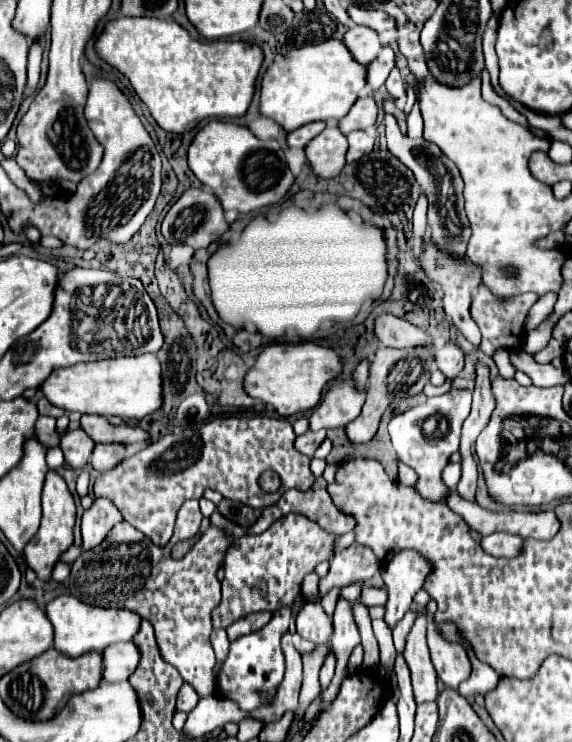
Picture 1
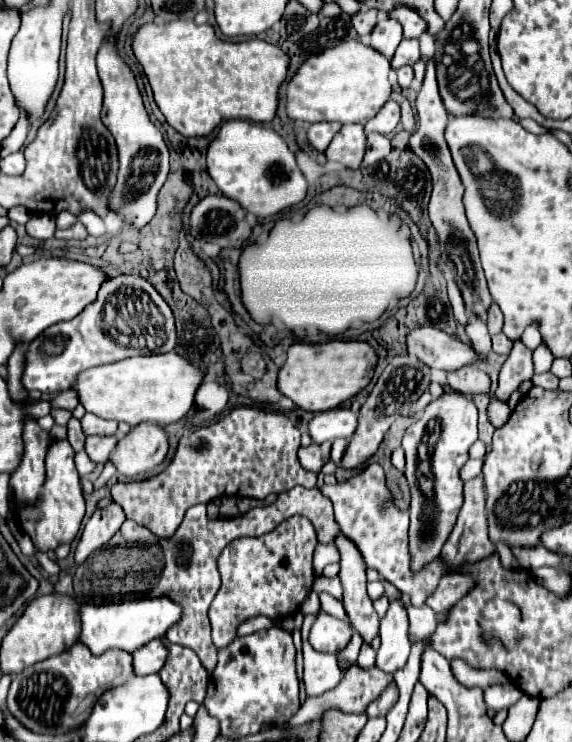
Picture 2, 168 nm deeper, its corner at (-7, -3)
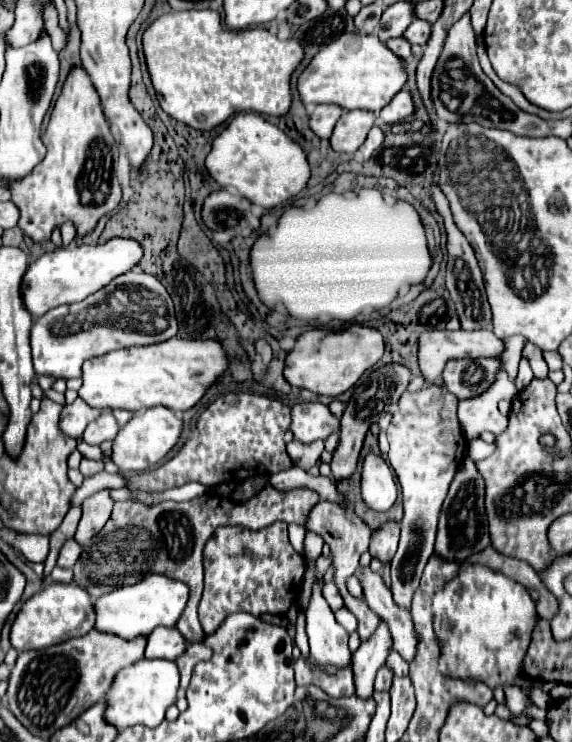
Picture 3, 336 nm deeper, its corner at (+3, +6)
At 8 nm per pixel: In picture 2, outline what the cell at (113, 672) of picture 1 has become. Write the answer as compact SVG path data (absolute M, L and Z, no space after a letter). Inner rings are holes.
M152 640L144 644L142 648L132 652L132 666L136 676L146 676L146 674L156 674L158 668L162 668L166 660L166 648L162 648L160 640Z

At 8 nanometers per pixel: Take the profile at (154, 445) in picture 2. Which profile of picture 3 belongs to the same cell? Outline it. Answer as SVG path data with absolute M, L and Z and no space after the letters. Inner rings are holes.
M150 407L136 413L116 435L112 447L112 461L122 473L140 473L154 469L174 449L182 435L182 419L168 407Z

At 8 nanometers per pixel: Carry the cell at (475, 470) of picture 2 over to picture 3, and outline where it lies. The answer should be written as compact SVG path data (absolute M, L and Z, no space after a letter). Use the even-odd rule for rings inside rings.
M476 439L476 441L468 443L468 453L466 453L466 455L472 457L472 459L476 459L476 461L480 461L480 459L492 455L492 451L496 451L494 445L496 445L496 443L484 443L482 439Z

